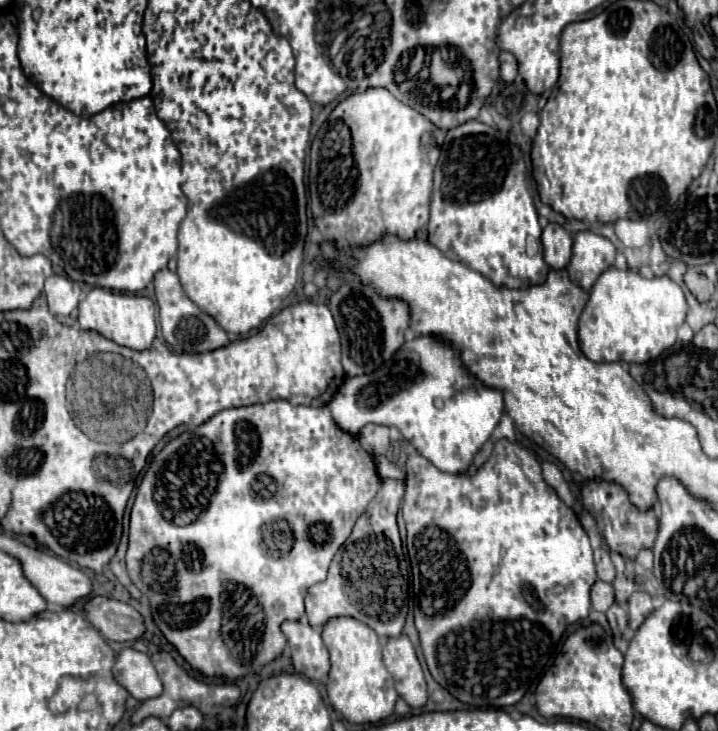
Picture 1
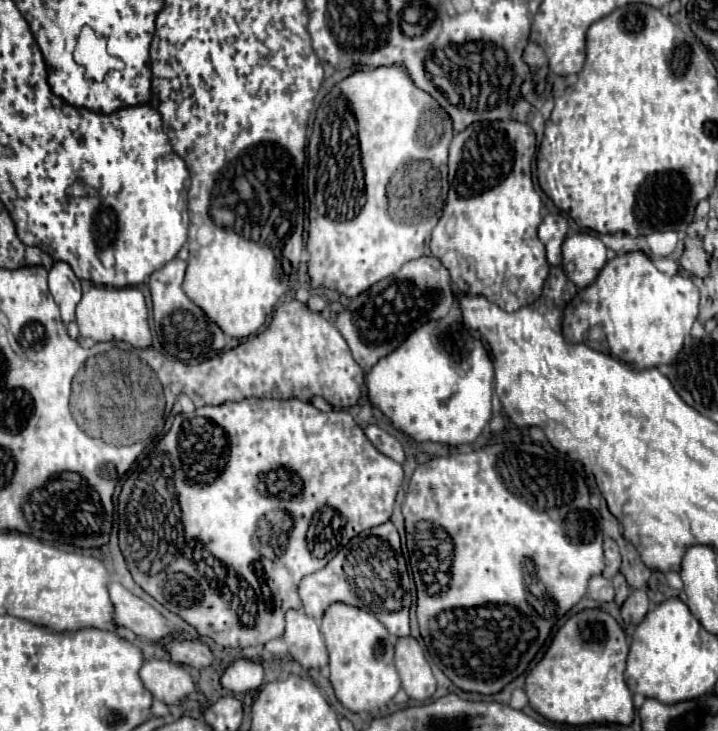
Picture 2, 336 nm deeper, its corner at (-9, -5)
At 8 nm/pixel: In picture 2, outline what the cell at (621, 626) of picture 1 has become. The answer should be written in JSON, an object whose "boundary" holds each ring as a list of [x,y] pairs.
{"boundary":[[[617,573],[617,577],[613,577],[613,585],[615,585],[615,603],[621,607],[623,601],[629,597],[631,589],[629,589],[629,585],[621,573]]]}

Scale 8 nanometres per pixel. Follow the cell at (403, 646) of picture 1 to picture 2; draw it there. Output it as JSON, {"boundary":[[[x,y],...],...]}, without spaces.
{"boundary":[[[399,637],[395,643],[395,667],[401,677],[401,687],[411,699],[425,701],[435,693],[435,677],[423,655],[423,649],[413,637]]]}

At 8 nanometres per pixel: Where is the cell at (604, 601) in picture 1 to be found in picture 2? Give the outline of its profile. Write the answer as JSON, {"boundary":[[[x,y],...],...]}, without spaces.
{"boundary":[[[601,575],[593,577],[589,581],[589,597],[599,601],[599,603],[605,603],[605,601],[613,601],[615,593],[613,593],[613,583]]]}

